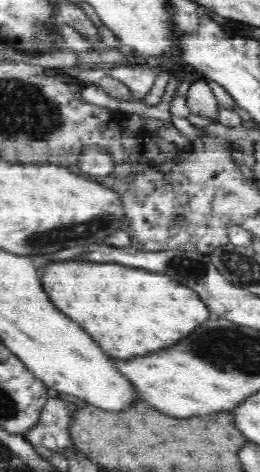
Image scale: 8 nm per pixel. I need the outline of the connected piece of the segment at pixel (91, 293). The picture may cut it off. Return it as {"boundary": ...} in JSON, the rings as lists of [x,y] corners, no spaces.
{"boundary":[[[76,261],[53,263],[40,272],[54,306],[80,323],[111,357],[124,361],[170,349],[210,319],[208,305],[196,291],[163,273]]]}

